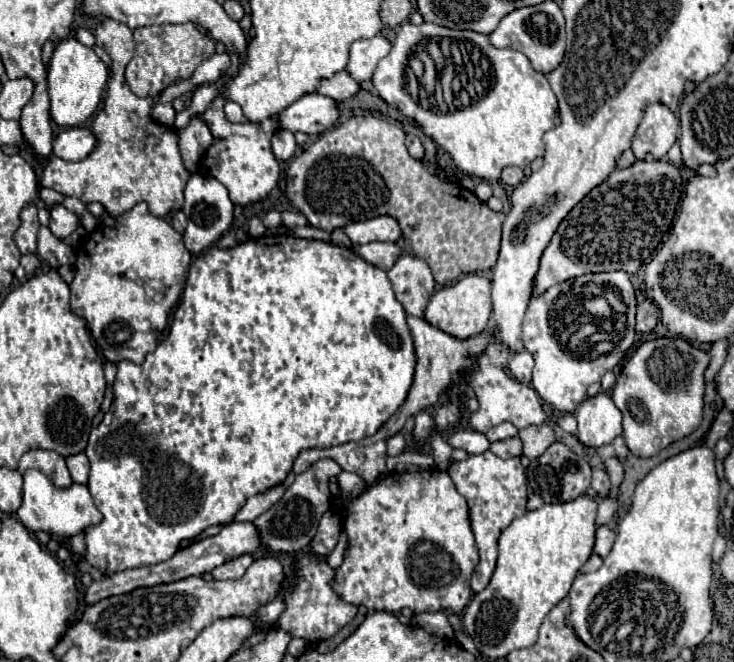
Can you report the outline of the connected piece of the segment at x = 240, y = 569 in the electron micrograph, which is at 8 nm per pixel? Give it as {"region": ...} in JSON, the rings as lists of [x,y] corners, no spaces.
{"region":[[[243,554],[243,556],[239,556],[239,558],[233,558],[233,560],[229,560],[229,562],[221,564],[221,566],[217,566],[217,568],[211,572],[211,576],[213,576],[215,580],[241,578],[241,576],[245,574],[245,570],[251,566],[251,562],[253,562],[253,556],[251,556],[251,554]]]}

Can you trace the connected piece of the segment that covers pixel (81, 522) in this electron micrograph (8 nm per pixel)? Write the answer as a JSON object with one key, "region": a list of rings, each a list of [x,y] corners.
{"region":[[[27,470],[23,476],[23,504],[17,510],[17,518],[25,528],[31,532],[43,530],[59,540],[69,540],[81,534],[85,528],[95,526],[101,522],[101,512],[95,508],[89,488],[83,484],[71,484],[69,488],[61,490],[53,486],[53,482],[39,470]]]}

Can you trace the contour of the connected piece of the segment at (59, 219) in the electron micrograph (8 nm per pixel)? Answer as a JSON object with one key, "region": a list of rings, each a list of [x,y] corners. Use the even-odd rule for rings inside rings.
{"region":[[[53,206],[51,208],[51,222],[49,222],[49,230],[57,236],[57,238],[67,238],[71,232],[75,232],[77,228],[77,216],[73,212],[69,212],[63,206]]]}

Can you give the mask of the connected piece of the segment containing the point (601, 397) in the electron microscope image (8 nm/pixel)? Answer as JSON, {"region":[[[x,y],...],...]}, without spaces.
{"region":[[[599,392],[597,396],[581,402],[575,416],[579,422],[577,438],[589,448],[611,444],[623,432],[621,410],[613,404],[607,392]]]}

